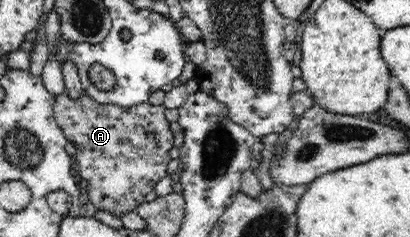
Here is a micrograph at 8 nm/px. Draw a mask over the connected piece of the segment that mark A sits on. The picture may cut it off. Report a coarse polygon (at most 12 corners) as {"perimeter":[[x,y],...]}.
{"perimeter":[[56,96],[97,210],[128,212],[166,176],[164,105]]}

